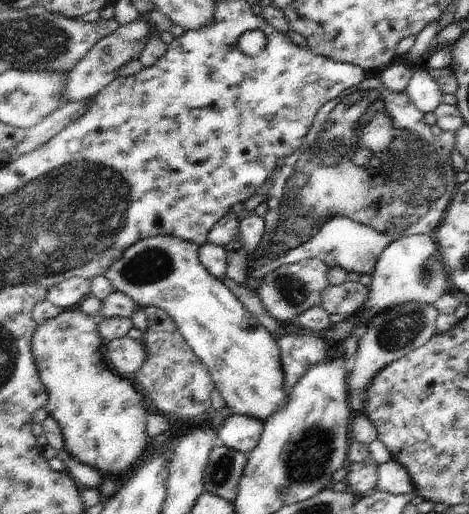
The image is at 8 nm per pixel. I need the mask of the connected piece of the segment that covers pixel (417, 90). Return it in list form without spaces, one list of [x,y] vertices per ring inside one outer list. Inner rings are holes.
[[[424,64],[416,67],[415,77],[411,79],[405,93],[407,101],[411,101],[424,115],[438,108],[443,95],[430,70],[424,68]]]

